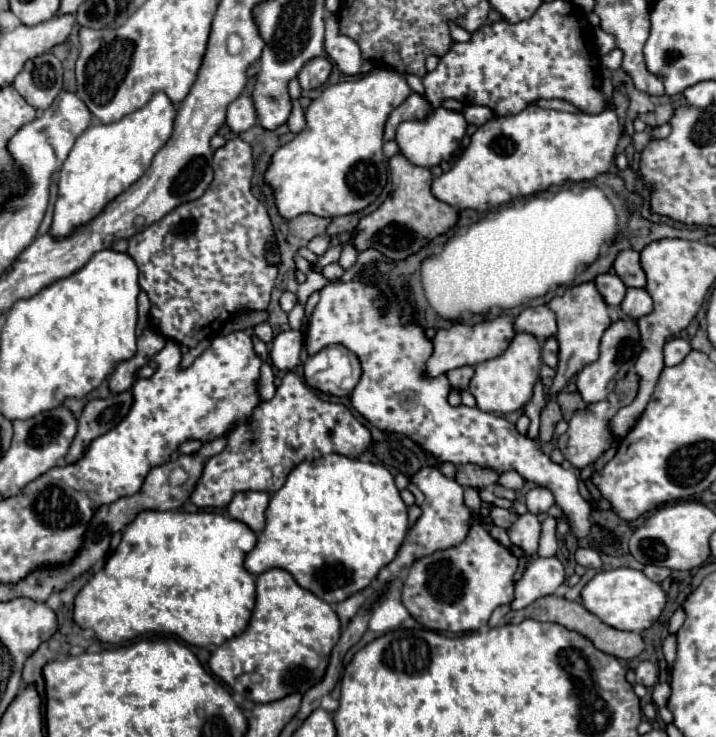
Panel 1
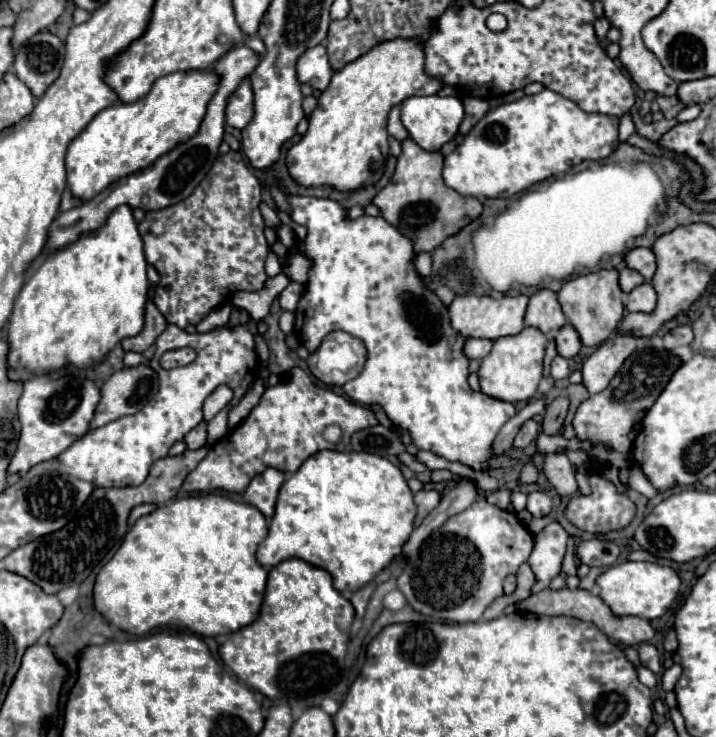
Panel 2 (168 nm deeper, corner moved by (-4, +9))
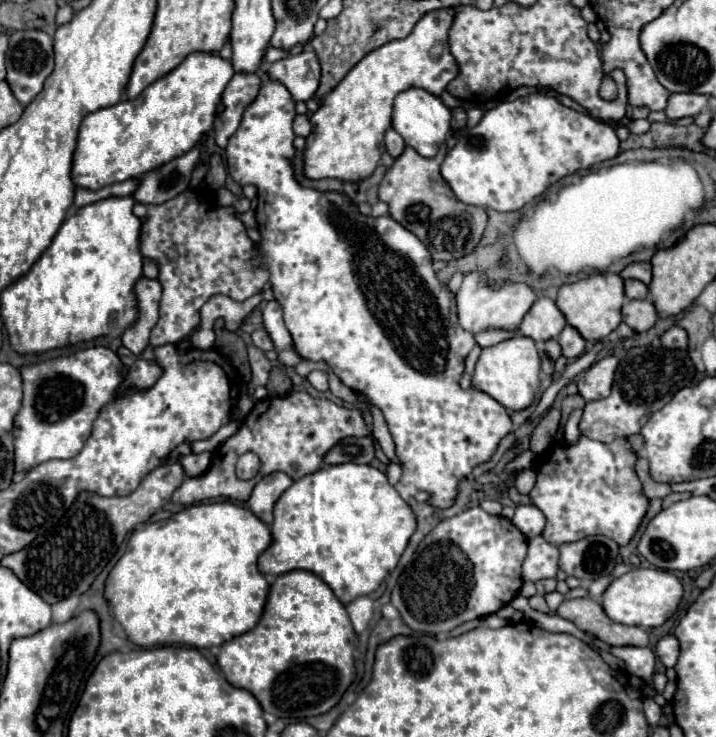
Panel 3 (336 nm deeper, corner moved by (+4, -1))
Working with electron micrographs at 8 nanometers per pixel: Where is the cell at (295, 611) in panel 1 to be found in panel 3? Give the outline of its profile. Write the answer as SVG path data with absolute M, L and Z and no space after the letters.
M291 570L275 578L259 624L225 642L217 664L227 682L251 692L265 712L303 720L331 710L355 678L355 630L345 606L313 572Z

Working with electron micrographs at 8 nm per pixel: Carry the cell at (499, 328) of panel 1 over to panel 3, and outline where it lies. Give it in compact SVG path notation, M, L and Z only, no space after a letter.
M467 274L463 278L461 290L455 298L457 298L459 326L471 334L479 334L485 330L515 330L515 328L519 328L523 316L529 312L529 308L537 296L527 284L505 282L499 290L491 290L489 280L483 280L477 274Z

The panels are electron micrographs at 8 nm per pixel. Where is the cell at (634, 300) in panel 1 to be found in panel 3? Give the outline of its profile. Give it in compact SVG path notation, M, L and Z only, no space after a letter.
M649 298L645 300L629 300L623 306L623 322L635 332L647 332L657 322L655 306Z

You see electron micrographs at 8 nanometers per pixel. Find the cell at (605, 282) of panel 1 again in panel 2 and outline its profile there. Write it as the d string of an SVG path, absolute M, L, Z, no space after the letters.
M621 268L619 270L619 284L621 284L621 290L623 292L631 292L633 288L645 284L645 278L637 272L637 270L631 270L631 268Z

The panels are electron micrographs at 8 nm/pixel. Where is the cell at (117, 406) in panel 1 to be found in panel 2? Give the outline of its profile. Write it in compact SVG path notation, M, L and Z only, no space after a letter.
M149 364L123 368L105 380L101 402L95 410L91 428L105 426L115 418L137 414L159 390L159 376Z

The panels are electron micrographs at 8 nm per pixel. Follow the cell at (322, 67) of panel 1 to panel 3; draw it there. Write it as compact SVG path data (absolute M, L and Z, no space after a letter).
M313 50L287 56L271 64L267 72L271 74L271 78L279 80L289 90L295 102L307 102L309 98L313 98L321 80L319 60Z

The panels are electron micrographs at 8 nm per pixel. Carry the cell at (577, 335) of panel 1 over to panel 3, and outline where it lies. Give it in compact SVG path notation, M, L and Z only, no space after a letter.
M593 274L585 280L565 284L559 288L557 308L563 312L569 326L573 326L583 340L603 340L621 324L621 306L623 306L623 278L619 274Z

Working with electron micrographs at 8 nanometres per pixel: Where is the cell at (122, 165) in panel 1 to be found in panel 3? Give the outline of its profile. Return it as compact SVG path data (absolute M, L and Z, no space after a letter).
M193 52L175 70L147 86L139 98L87 114L81 122L79 142L73 154L71 180L77 188L99 190L103 186L137 178L177 156L189 152L211 130L221 92L233 76L229 60Z

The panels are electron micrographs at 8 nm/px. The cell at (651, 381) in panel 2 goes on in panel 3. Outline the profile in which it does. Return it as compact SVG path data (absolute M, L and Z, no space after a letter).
M653 346L631 348L617 366L611 394L603 400L585 404L583 416L579 420L579 430L583 436L599 442L613 442L617 438L637 434L653 412L663 408L679 388L691 384L693 380L695 366L689 360L687 352Z

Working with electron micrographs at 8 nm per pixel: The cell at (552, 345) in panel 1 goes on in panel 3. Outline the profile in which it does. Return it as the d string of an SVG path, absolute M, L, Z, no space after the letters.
M565 326L563 332L559 334L557 338L561 350L563 350L563 356L565 358L579 358L583 352L585 352L585 340L579 336L579 332L571 326Z

